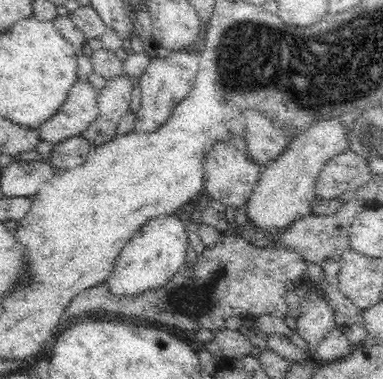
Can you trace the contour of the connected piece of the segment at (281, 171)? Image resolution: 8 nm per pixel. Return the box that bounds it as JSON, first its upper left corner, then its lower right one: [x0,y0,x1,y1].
[247,118,352,235]

